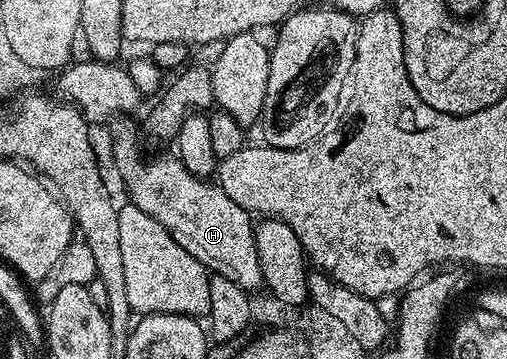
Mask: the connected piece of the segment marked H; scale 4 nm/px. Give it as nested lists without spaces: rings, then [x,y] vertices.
[[[121,126],[113,134],[113,162],[131,205],[159,220],[159,224],[171,232],[175,244],[187,248],[210,274],[227,276],[227,280],[239,284],[246,292],[253,292],[256,286],[262,285],[253,236],[254,219],[250,211],[239,208],[216,181],[202,180],[187,172],[176,156],[153,158],[149,166],[145,166],[137,134],[129,126]]]

